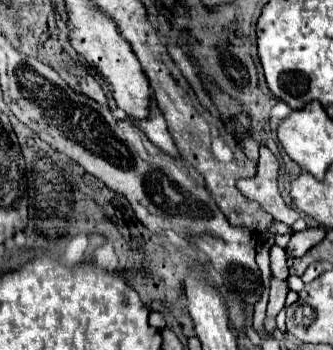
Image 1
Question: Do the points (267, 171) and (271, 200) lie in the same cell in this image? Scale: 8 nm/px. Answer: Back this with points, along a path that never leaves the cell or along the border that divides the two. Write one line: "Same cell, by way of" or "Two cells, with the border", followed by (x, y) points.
Same cell, by way of (264, 181)

